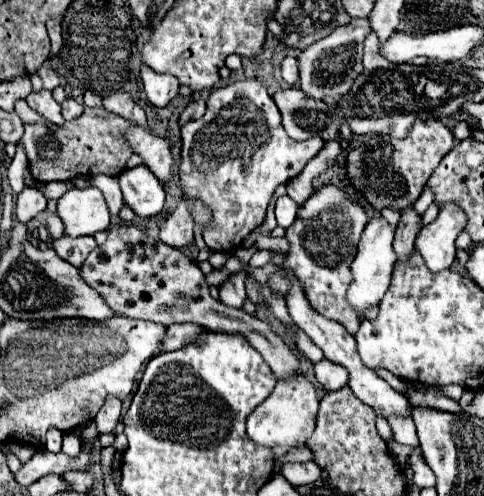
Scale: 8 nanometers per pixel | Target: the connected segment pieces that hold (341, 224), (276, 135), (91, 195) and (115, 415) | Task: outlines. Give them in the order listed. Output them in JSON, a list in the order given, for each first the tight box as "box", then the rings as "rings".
[{"box":[284,186,368,334],"rings":[[[324,186],[300,206],[296,222],[286,230],[290,242],[284,268],[292,268],[304,286],[304,294],[314,310],[340,322],[348,332],[356,334],[360,320],[346,304],[346,288],[352,282],[350,264],[356,256],[356,246],[364,226],[368,224],[364,210],[336,186]]]},{"box":[180,80,324,252],"rings":[[[238,80],[228,86],[212,90],[208,98],[206,114],[200,120],[190,120],[182,126],[182,162],[180,162],[180,182],[186,198],[200,198],[214,212],[212,226],[204,232],[204,240],[212,250],[230,252],[248,238],[266,220],[268,204],[274,190],[298,176],[306,162],[320,152],[324,146],[322,138],[308,138],[304,142],[292,140],[280,122],[280,112],[268,94],[266,86],[258,80]]]},{"box":[58,186,110,236],"rings":[[[96,186],[88,188],[72,188],[58,200],[58,216],[66,226],[68,236],[94,236],[100,230],[106,230],[110,224],[110,210],[104,200],[104,194]]]},{"box":[94,398,120,434],"rings":[[[108,398],[94,418],[94,422],[98,426],[98,432],[102,432],[102,434],[104,432],[114,432],[118,420],[120,420],[120,400],[118,398]]]}]

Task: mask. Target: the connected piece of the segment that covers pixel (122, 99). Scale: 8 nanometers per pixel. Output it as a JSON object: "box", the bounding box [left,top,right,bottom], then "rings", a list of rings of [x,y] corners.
{"box":[104,92,146,124],"rings":[[[114,92],[104,96],[104,108],[108,112],[114,112],[126,120],[138,122],[138,124],[146,124],[146,112],[142,110],[142,106],[138,106],[128,92]]]}

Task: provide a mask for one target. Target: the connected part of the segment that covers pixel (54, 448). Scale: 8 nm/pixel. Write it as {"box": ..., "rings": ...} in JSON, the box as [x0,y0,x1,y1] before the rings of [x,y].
{"box":[44,428,62,452],"rings":[[[52,428],[48,430],[46,434],[46,446],[44,446],[48,452],[60,452],[62,450],[62,432]]]}

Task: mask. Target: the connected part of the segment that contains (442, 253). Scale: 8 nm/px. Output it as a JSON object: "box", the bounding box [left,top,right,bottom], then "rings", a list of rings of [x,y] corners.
{"box":[414,204,466,272],"rings":[[[448,204],[440,210],[438,218],[424,226],[416,236],[414,248],[424,258],[430,272],[448,270],[456,258],[456,236],[466,226],[466,214],[462,208]]]}

